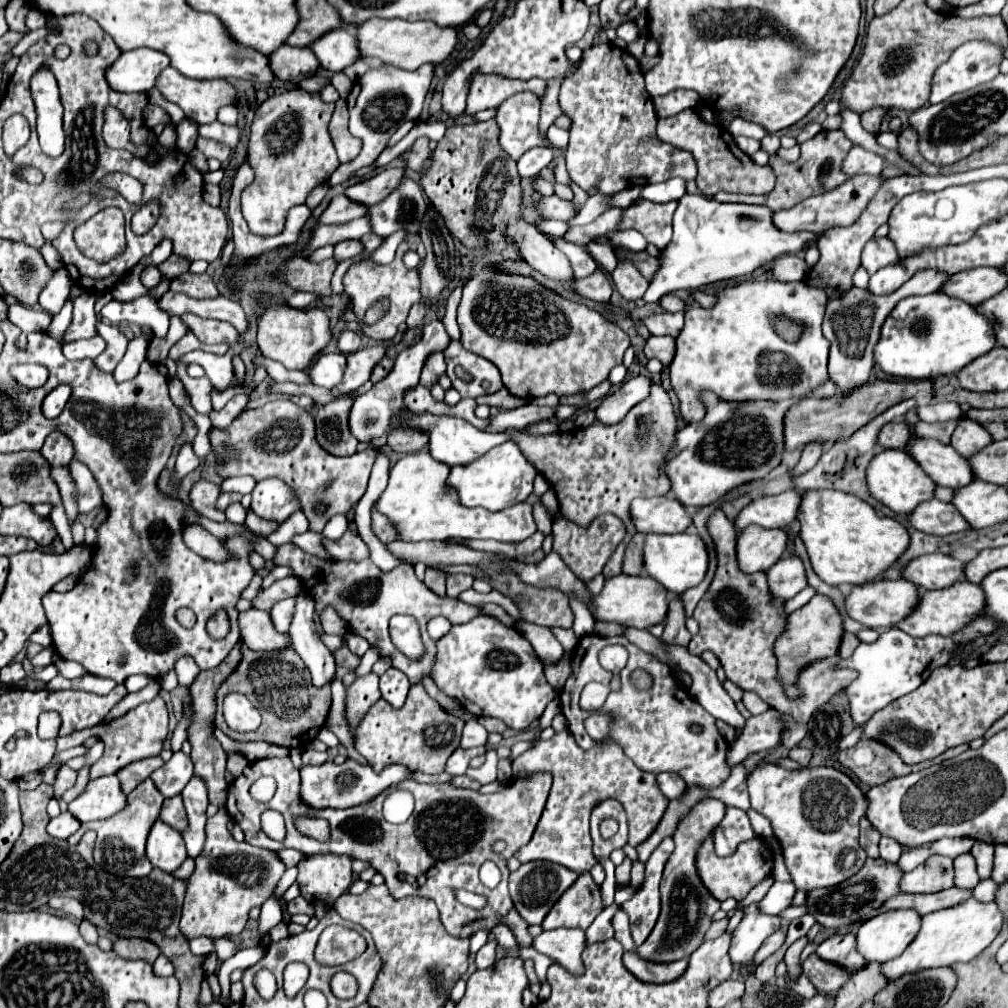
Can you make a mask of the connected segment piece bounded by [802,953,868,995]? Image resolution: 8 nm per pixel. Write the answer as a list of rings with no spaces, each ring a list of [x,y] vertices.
[[[812,953],[804,963],[802,963],[802,973],[810,979],[810,983],[822,993],[830,993],[836,995],[836,991],[840,991],[858,971],[866,969],[868,963],[864,963],[860,969],[852,971],[846,967],[840,967],[838,963],[828,963],[824,959],[820,959],[816,953]]]

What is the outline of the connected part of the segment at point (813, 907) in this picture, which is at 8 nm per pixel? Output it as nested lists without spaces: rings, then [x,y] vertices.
[[[882,857],[878,859],[866,859],[864,867],[850,879],[846,879],[844,883],[836,885],[836,887],[828,887],[828,889],[814,889],[808,893],[808,913],[814,915],[814,919],[818,923],[822,923],[824,927],[832,927],[832,929],[848,929],[848,925],[868,917],[868,915],[876,915],[878,909],[894,895],[902,893],[900,891],[900,881],[902,881],[902,869],[898,867],[898,863],[890,863],[884,861]]]

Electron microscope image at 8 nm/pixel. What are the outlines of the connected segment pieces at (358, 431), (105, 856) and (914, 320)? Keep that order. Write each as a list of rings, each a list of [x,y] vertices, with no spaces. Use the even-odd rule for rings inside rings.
[[[436,319],[428,325],[424,325],[424,331],[422,331],[422,337],[408,349],[404,349],[398,357],[396,357],[396,363],[394,363],[394,369],[390,371],[390,375],[386,379],[382,379],[380,383],[376,383],[368,393],[360,395],[354,399],[354,405],[352,405],[352,411],[350,411],[350,431],[356,439],[360,439],[360,443],[368,443],[372,441],[374,437],[380,437],[380,435],[386,435],[390,431],[390,417],[392,415],[400,415],[400,409],[404,407],[402,403],[402,393],[412,387],[412,385],[418,385],[418,379],[420,379],[420,371],[426,363],[426,359],[432,355],[432,353],[440,353],[440,351],[446,351],[448,345],[450,345],[450,335],[444,331],[444,325]]]
[[[152,779],[142,781],[130,795],[128,795],[128,805],[126,811],[106,819],[106,821],[94,821],[94,823],[82,823],[82,827],[68,837],[70,845],[78,845],[80,837],[86,833],[86,829],[94,829],[98,833],[96,839],[96,849],[94,849],[94,861],[104,869],[114,875],[126,875],[126,877],[146,877],[152,871],[152,863],[146,857],[146,837],[156,823],[160,809],[162,809],[164,795],[158,791]]]
[[[936,291],[930,295],[906,297],[892,309],[874,349],[874,359],[880,369],[892,377],[932,379],[958,373],[994,347],[994,323],[986,315],[962,299]],[[896,323],[902,323],[902,327]]]

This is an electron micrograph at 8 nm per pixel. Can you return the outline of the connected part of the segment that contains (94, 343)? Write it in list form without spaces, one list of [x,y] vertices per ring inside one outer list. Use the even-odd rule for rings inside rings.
[[[94,337],[94,339],[86,339],[86,341],[64,343],[64,347],[62,347],[64,357],[70,359],[70,361],[96,359],[100,353],[104,353],[104,349],[106,349],[106,341],[102,337]]]

